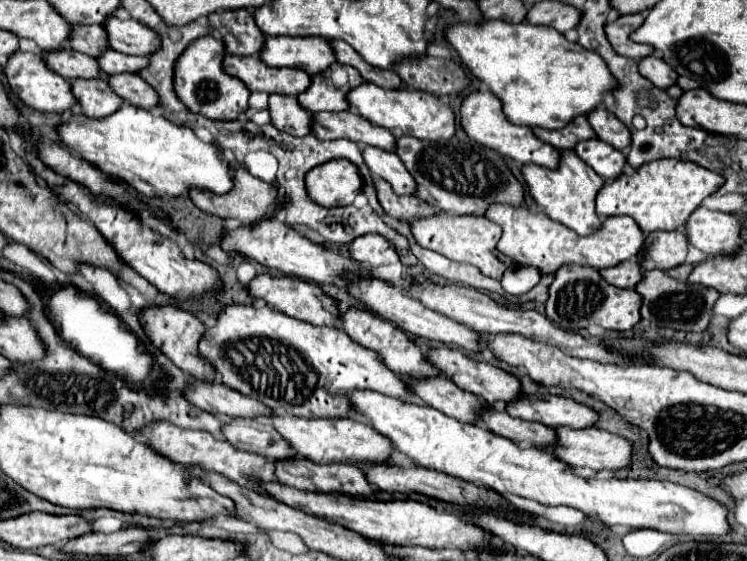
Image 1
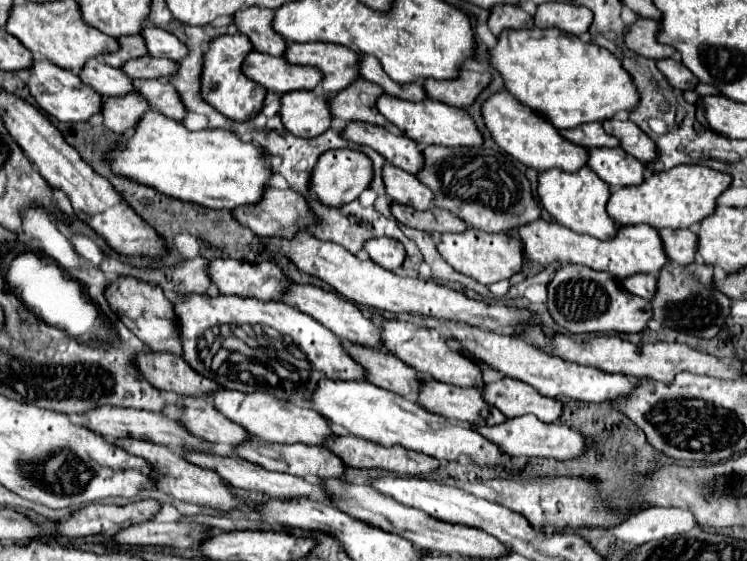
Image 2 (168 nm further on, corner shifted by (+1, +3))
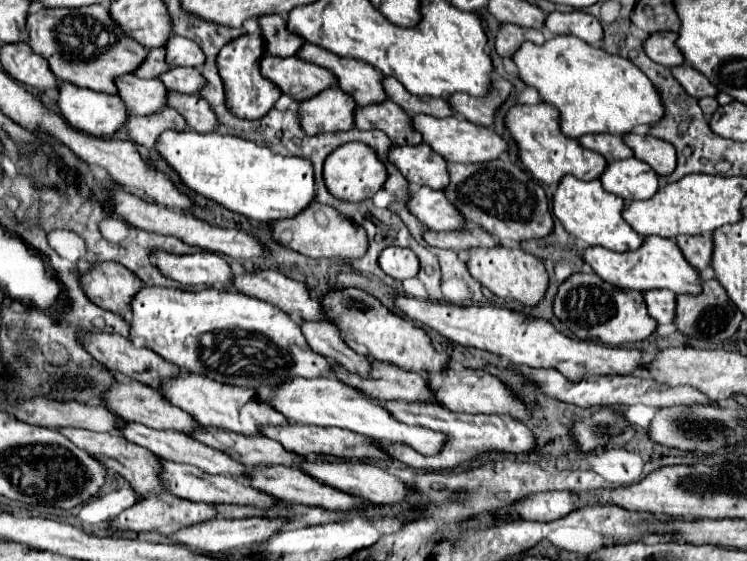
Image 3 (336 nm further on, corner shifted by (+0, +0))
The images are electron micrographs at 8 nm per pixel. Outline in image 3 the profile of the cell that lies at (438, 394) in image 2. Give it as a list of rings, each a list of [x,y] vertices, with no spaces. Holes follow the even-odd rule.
[[[370,359],[370,373],[366,377],[348,373],[338,365],[332,365],[332,375],[354,389],[360,389],[376,401],[434,401],[432,391],[426,389],[428,383],[424,373],[404,371],[398,365],[390,365],[384,361]]]

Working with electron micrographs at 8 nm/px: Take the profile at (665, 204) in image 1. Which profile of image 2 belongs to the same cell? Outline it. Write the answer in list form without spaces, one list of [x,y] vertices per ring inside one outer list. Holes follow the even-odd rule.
[[[683,164],[669,172],[653,172],[641,182],[641,186],[623,186],[611,192],[607,202],[607,214],[617,226],[625,224],[649,224],[653,228],[691,228],[715,210],[717,196],[731,184],[731,176],[715,172],[707,166]]]

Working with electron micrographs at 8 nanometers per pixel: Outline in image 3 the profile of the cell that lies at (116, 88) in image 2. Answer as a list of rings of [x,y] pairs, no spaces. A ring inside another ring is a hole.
[[[124,75],[116,79],[120,99],[126,103],[132,115],[160,113],[168,103],[168,89],[158,79],[140,79],[136,75]]]

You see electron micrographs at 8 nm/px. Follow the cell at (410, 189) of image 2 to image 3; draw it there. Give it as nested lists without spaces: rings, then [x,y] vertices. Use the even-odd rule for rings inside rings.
[[[420,187],[412,191],[410,211],[432,231],[462,231],[468,229],[462,213],[446,199],[444,191]]]

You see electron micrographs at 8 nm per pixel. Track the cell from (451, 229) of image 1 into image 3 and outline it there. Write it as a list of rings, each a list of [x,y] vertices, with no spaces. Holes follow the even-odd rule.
[[[502,245],[494,249],[470,249],[468,271],[500,299],[518,301],[524,307],[536,307],[546,297],[548,273],[544,269],[544,263],[522,249],[508,249]]]

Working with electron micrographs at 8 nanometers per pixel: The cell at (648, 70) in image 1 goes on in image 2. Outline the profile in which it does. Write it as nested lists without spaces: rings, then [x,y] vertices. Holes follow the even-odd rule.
[[[677,58],[659,60],[659,62],[657,62],[657,68],[659,68],[659,72],[667,78],[667,82],[669,82],[673,88],[693,90],[693,88],[697,86],[697,82],[699,82]]]

